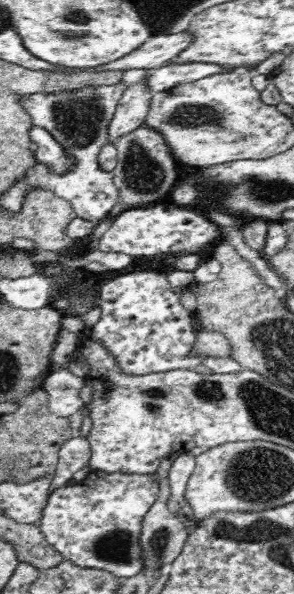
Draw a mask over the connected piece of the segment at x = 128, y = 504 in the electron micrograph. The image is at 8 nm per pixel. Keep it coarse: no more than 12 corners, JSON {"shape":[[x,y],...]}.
{"shape":[[91,471],[41,524],[63,558],[130,578],[157,474]]}

